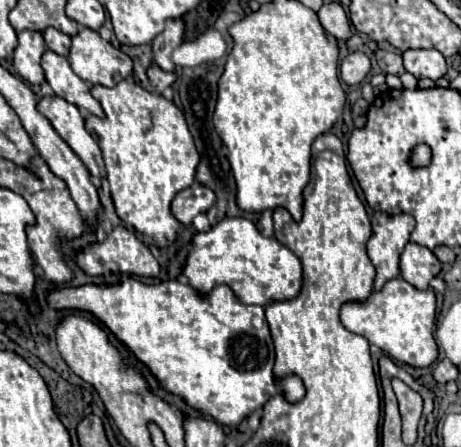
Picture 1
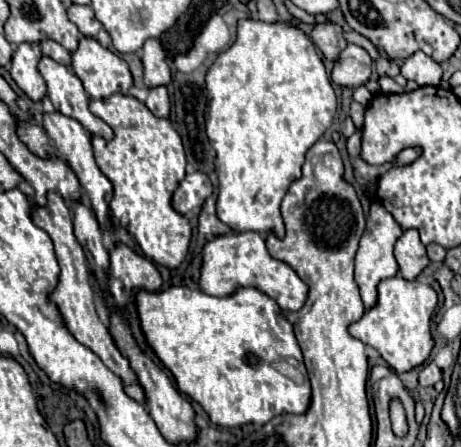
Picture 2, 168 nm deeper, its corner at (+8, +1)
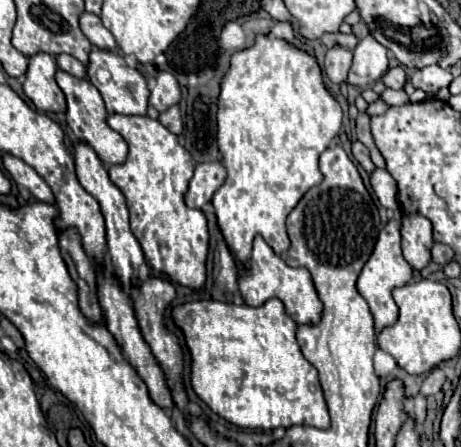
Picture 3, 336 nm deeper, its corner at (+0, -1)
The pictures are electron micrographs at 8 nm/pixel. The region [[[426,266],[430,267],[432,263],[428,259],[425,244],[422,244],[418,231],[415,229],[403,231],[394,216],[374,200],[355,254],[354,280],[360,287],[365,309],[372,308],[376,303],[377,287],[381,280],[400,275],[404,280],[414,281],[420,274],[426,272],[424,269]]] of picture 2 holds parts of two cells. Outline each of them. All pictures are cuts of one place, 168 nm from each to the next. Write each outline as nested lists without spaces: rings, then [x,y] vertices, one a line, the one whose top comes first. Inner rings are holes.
[[[374,200],[372,206],[370,206],[366,227],[359,240],[358,250],[355,254],[354,280],[360,287],[365,309],[372,308],[376,303],[378,283],[385,278],[399,275],[399,266],[396,259],[394,259],[393,248],[402,234],[403,230],[394,216],[382,204]]]
[[[415,229],[403,231],[394,245],[393,253],[399,266],[399,275],[404,280],[414,281],[420,274],[426,272],[424,269],[426,266],[432,266],[425,244],[422,244]]]

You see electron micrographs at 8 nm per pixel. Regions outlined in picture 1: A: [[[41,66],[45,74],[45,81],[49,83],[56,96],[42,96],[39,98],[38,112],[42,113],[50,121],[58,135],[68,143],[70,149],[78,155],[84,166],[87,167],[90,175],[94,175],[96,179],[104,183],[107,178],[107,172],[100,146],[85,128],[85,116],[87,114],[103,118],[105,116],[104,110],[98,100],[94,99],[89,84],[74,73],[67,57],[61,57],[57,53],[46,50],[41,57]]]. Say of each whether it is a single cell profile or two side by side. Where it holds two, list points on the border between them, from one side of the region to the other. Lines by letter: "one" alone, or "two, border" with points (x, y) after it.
A: two, border (56, 96), (71, 102), (85, 115)

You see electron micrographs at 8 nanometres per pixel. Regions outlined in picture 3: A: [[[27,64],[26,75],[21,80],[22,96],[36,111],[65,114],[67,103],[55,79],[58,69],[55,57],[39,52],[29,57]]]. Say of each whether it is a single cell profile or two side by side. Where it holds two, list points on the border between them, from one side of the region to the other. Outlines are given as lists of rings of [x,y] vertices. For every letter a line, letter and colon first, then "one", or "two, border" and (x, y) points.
A: one

